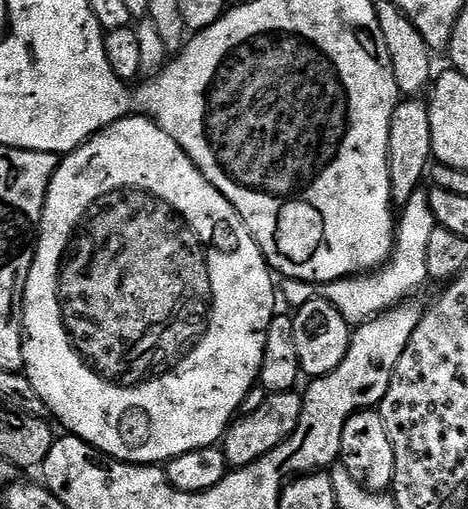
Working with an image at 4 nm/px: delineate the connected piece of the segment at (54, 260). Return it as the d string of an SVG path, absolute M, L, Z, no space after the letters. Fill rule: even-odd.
M119 119L111 127L82 143L77 150L66 152L60 158L59 167L51 178L39 226L39 242L35 244L33 265L29 269L23 294L23 371L33 389L37 389L37 397L45 401L53 419L55 415L54 422L59 422L64 427L64 432L83 439L95 448L100 456L107 458L108 455L119 463L166 464L169 459L181 457L181 453L218 444L227 428L240 414L245 397L258 384L261 361L265 353L266 330L272 317L277 314L277 283L271 278L273 272L268 267L267 259L261 253L257 241L249 233L245 221L237 213L237 209L233 209L229 200L199 172L185 149L181 149L181 145L177 145L177 141L173 141L173 137L169 137L169 133L165 133L165 129L158 127L152 119ZM125 187L148 191L151 195L145 196L144 199L138 199L135 195L107 195ZM71 343L87 358L88 365L96 372L75 352Z

